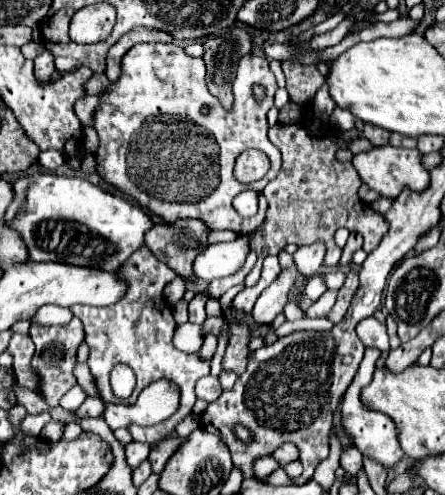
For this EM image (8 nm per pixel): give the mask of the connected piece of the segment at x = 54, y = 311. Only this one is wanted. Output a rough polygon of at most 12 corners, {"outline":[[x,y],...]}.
{"outline":[[53,304],[39,308],[31,324],[65,326],[71,310]]}

